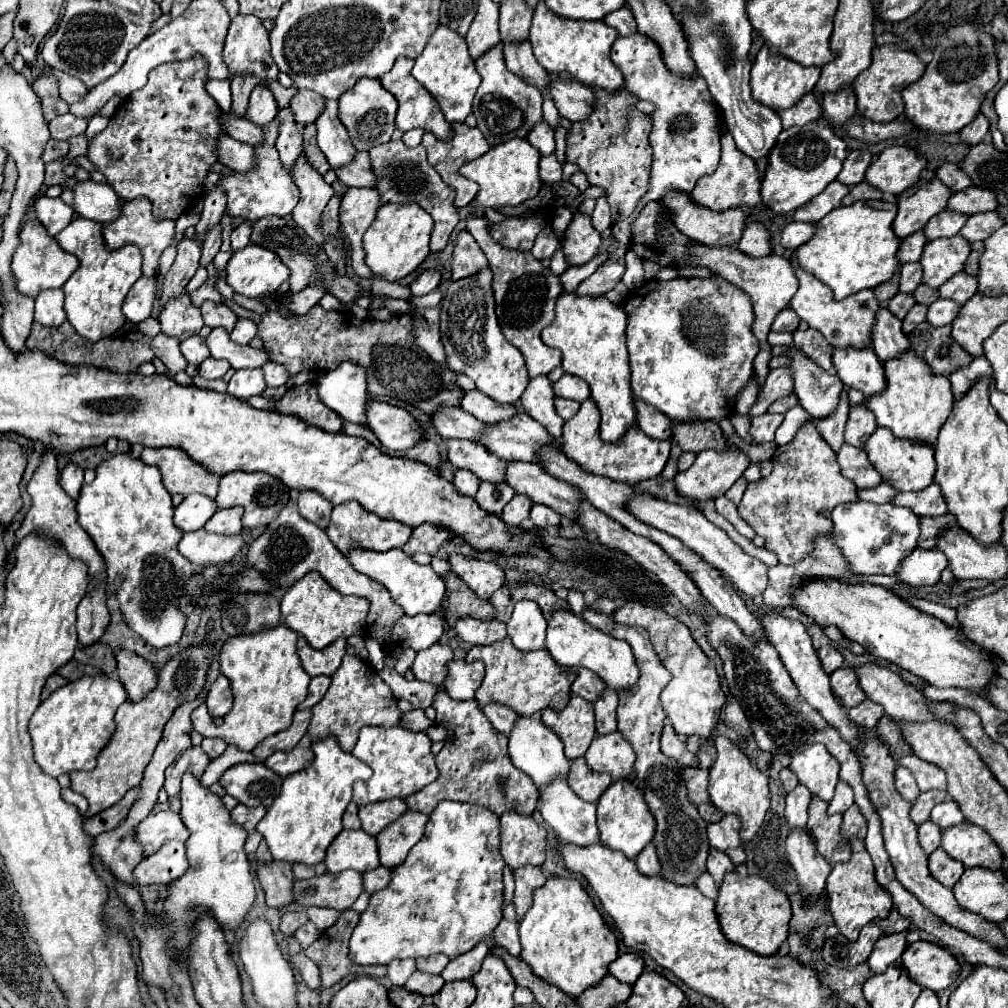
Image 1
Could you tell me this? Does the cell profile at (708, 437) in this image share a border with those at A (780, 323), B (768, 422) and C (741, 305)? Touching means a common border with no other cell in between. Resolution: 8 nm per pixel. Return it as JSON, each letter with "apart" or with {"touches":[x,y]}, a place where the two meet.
{"A":"apart","B":"apart","C":{"touches":[695,421]}}

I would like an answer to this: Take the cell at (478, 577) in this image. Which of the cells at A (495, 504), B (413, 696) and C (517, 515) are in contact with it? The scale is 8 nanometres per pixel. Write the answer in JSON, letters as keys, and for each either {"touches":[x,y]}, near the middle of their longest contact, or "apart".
{"A":"apart","B":"apart","C":"apart"}

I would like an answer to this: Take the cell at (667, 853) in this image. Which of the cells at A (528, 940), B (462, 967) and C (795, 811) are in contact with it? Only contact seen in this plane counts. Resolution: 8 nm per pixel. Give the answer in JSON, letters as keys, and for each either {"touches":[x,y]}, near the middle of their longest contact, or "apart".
{"A":"apart","B":"apart","C":"apart"}

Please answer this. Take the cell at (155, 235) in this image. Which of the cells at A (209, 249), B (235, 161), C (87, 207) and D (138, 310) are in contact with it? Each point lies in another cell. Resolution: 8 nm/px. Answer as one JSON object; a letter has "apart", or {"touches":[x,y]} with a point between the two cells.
{"A":"apart","B":"apart","C":{"touches":[117,214]},"D":{"touches":[149,276]}}

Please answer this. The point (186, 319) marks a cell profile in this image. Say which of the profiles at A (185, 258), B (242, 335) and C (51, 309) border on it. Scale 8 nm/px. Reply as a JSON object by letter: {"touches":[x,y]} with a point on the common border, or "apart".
{"A":{"touches":[174,297]},"B":"apart","C":"apart"}

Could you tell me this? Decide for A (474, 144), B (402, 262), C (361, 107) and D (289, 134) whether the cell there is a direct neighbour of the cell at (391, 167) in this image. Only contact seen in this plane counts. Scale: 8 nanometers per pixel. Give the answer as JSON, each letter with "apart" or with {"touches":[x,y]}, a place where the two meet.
{"A":{"touches":[440,175]},"B":{"touches":[424,210]},"C":{"touches":[379,144]},"D":"apart"}

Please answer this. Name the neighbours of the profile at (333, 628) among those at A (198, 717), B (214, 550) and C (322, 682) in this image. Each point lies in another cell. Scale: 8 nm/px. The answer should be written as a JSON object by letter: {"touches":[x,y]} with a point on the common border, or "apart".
{"A":{"touches":[290,628]},"B":"apart","C":"apart"}

